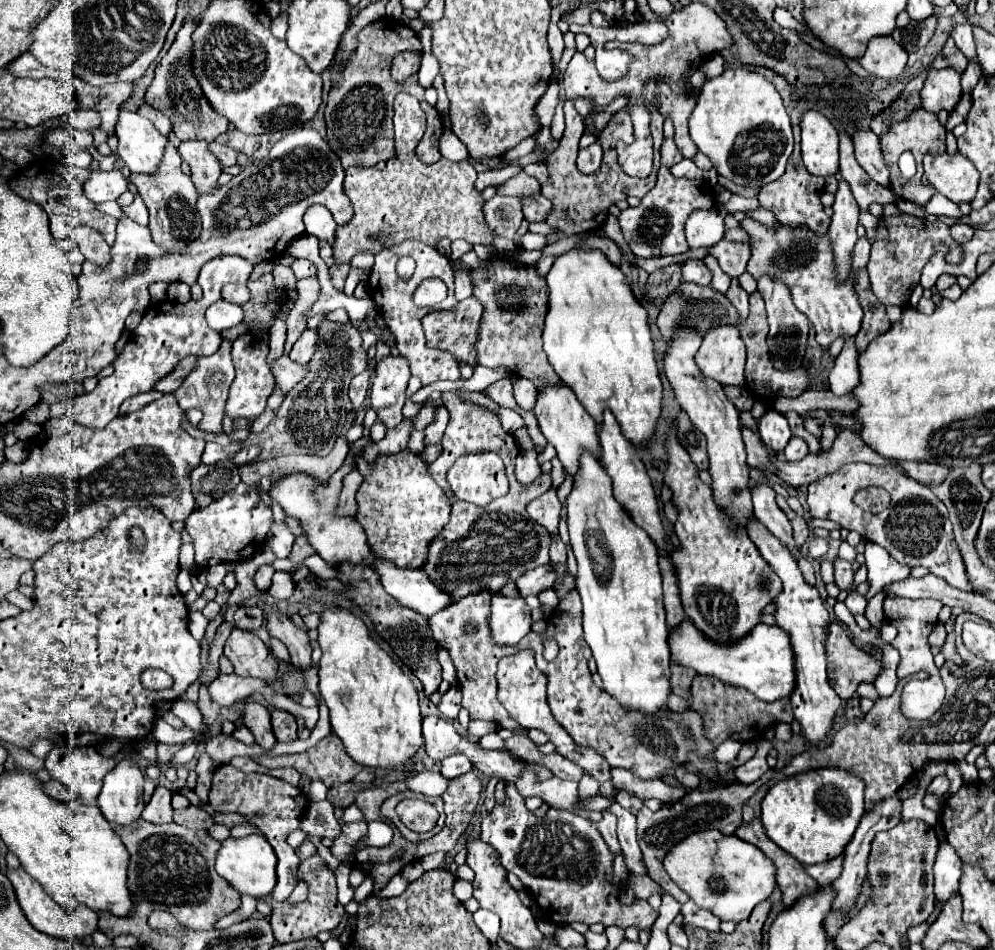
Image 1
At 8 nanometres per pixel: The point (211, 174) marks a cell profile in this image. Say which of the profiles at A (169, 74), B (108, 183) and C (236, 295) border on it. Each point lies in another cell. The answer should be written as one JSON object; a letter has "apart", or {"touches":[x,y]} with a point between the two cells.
{"A":{"touches":[196,139]},"B":"apart","C":"apart"}

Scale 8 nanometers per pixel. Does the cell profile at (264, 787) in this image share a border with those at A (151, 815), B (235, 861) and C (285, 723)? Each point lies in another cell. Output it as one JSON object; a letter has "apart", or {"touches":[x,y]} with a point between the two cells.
{"A":"apart","B":{"touches":[276,858]},"C":"apart"}

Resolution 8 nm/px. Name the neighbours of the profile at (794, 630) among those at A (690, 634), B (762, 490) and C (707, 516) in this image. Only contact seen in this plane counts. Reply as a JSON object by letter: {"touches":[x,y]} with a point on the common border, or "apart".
{"A":{"touches":[793,653]},"B":{"touches":[775,537]},"C":{"touches":[768,562]}}

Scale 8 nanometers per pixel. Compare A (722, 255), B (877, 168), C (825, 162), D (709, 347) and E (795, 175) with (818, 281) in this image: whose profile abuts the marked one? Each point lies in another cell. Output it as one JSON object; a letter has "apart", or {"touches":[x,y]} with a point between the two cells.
{"A":{"touches":[750,256]},"B":"apart","C":"apart","D":"apart","E":{"touches":[800,228]}}

